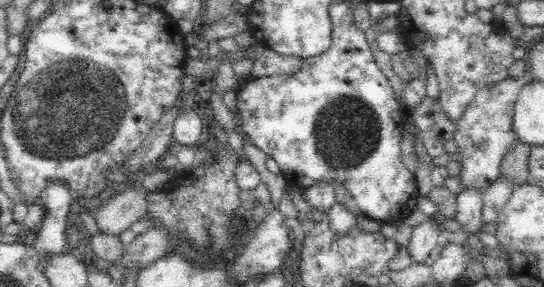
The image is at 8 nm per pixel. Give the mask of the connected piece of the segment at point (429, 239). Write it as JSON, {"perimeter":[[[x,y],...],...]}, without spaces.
{"perimeter":[[[437,215],[425,218],[419,225],[412,227],[407,252],[412,262],[424,263],[431,250],[436,249],[440,236]]]}

